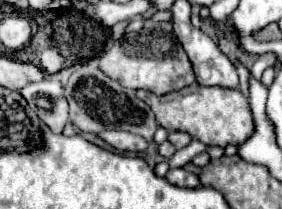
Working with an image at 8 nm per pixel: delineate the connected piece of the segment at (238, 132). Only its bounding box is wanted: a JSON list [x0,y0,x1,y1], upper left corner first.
[136,82,254,148]

